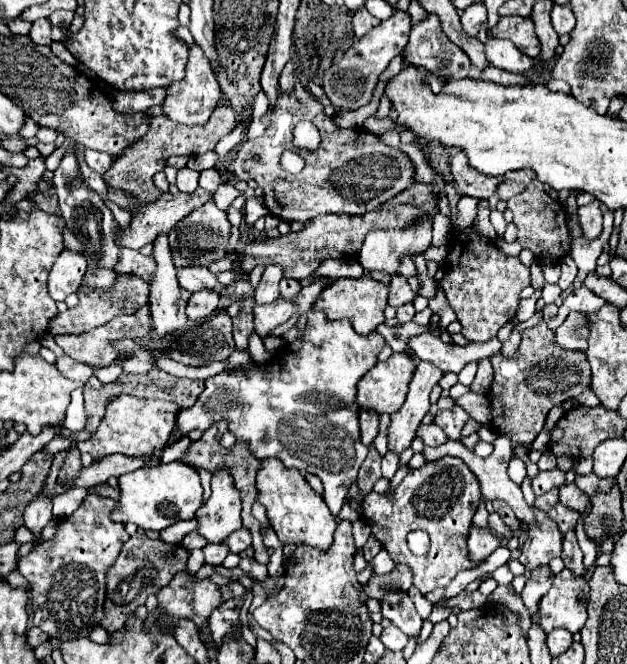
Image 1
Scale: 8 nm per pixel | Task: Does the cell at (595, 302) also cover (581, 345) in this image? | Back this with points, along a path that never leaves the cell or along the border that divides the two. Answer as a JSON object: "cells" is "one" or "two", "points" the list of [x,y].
{"cells":"two","points":[[554,331],[555,329],[557,329],[557,327],[560,327],[565,322],[565,319],[567,319],[567,315],[571,311],[578,311],[584,313]]}

